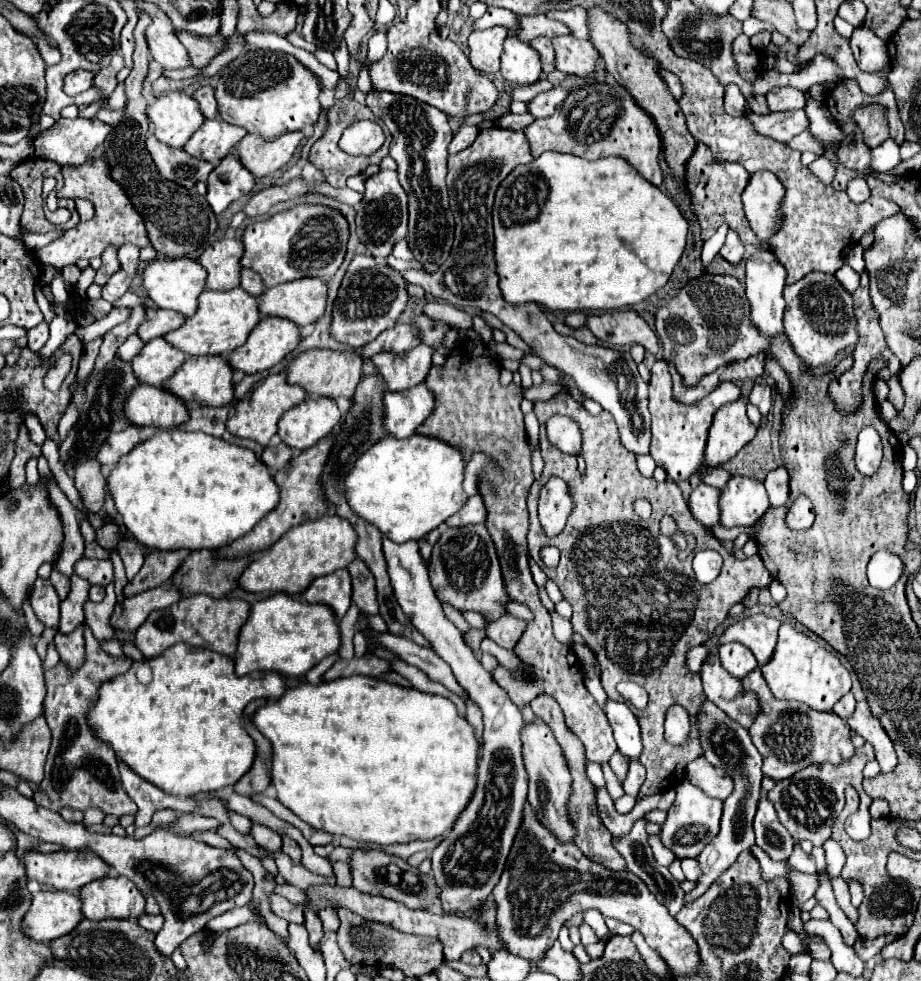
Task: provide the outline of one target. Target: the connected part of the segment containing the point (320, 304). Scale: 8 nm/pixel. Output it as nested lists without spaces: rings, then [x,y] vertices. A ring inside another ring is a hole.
[[[300,278],[288,284],[278,284],[276,288],[268,288],[258,298],[258,306],[266,316],[282,316],[298,326],[306,326],[324,314],[326,300],[328,286],[324,280]]]

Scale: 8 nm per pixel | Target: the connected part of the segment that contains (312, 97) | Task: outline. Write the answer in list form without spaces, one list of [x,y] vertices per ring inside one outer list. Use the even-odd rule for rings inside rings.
[[[248,50],[232,60],[216,86],[216,100],[220,102],[220,116],[226,122],[246,128],[250,134],[260,134],[274,140],[284,132],[314,126],[320,116],[318,96],[322,86],[306,66],[294,56],[274,50]]]

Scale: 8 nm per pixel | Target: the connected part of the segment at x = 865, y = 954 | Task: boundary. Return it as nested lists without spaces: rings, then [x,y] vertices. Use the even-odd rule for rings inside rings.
[[[880,936],[880,938],[876,938],[876,940],[858,938],[852,948],[854,948],[856,956],[866,962],[866,960],[870,960],[874,954],[878,954],[878,950],[882,950],[882,948],[884,948],[888,942],[892,942],[894,938],[896,938],[896,936]]]

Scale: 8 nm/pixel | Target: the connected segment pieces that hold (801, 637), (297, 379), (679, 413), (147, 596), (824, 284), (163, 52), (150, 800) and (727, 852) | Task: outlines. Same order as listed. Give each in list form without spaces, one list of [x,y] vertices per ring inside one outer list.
[[[790,624],[780,626],[778,634],[778,646],[768,664],[764,664],[762,674],[772,690],[772,694],[780,700],[800,700],[808,704],[810,708],[830,712],[832,706],[850,692],[852,682],[850,682],[850,672],[846,666],[838,660],[838,654],[824,646],[822,642],[814,640],[812,636],[798,632]]]
[[[314,348],[294,358],[288,366],[288,382],[302,386],[310,396],[328,398],[352,398],[362,376],[362,356],[354,350],[328,350]]]
[[[664,360],[656,362],[652,368],[652,378],[650,378],[650,414],[652,414],[652,446],[650,454],[656,460],[658,466],[662,466],[668,476],[674,482],[688,480],[694,472],[706,466],[704,462],[704,450],[706,450],[706,438],[708,438],[708,428],[712,424],[712,418],[716,410],[732,400],[740,398],[740,388],[734,382],[722,382],[716,390],[712,390],[706,398],[694,402],[694,404],[684,404],[678,402],[672,394],[672,378],[668,372],[668,364]]]
[[[170,584],[126,598],[122,604],[116,604],[112,614],[112,626],[124,632],[134,632],[136,628],[140,628],[140,624],[148,618],[150,612],[166,608],[168,604],[174,604],[180,598],[182,594],[176,592],[176,588],[170,588]]]
[[[812,272],[804,280],[784,288],[786,310],[784,310],[784,332],[792,342],[794,352],[810,366],[828,364],[840,350],[854,346],[856,336],[856,318],[852,310],[852,296],[844,292],[842,284],[824,272]]]
[[[140,2],[138,8],[144,10],[152,18],[152,24],[146,30],[146,40],[148,40],[152,58],[170,70],[190,68],[192,62],[190,62],[188,50],[176,38],[176,32],[172,28],[172,22],[168,20],[168,16],[156,4]]]
[[[118,762],[118,768],[120,768],[124,790],[138,806],[136,826],[150,824],[150,818],[156,810],[164,810],[164,808],[174,808],[176,812],[198,810],[196,802],[192,798],[174,798],[174,796],[162,792],[160,788],[156,788],[154,784],[148,784],[144,778],[140,778],[136,772],[132,772],[124,762]]]
[[[704,702],[704,708],[700,710],[700,742],[704,748],[704,758],[710,764],[716,766],[724,766],[724,770],[732,776],[734,780],[734,790],[732,794],[724,800],[724,814],[722,814],[722,826],[718,836],[700,852],[698,860],[700,866],[704,868],[704,876],[700,876],[698,886],[686,894],[686,902],[694,900],[696,896],[700,896],[710,884],[712,880],[716,880],[716,876],[720,876],[720,872],[724,872],[736,858],[740,852],[748,850],[754,840],[754,828],[752,828],[752,820],[756,816],[756,808],[758,808],[758,800],[760,800],[760,782],[762,782],[762,756],[758,754],[756,746],[752,744],[748,730],[740,728],[736,722],[728,720],[728,716],[724,712],[720,712],[720,708],[716,708],[712,702]]]

